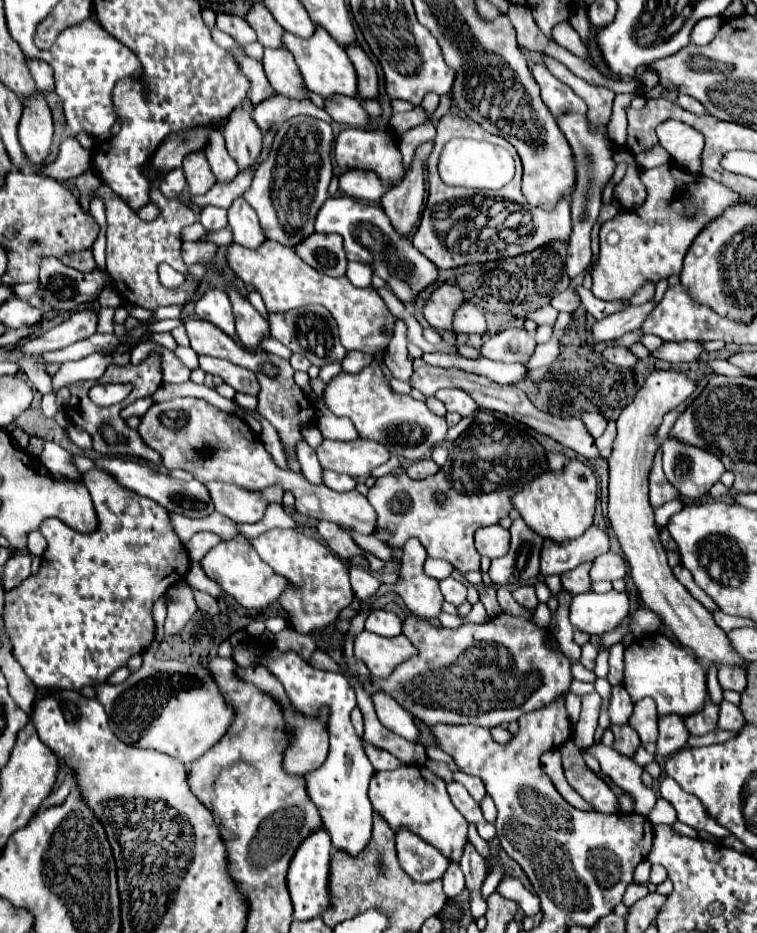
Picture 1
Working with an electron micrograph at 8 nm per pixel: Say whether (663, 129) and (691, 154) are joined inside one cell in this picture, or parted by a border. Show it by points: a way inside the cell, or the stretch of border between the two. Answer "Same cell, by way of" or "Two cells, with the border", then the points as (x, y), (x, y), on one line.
Same cell, by way of (678, 139)

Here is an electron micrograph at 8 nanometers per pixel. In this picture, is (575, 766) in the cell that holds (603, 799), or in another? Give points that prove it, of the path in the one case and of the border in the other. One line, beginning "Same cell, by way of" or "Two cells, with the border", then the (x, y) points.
Same cell, by way of (602, 793)

